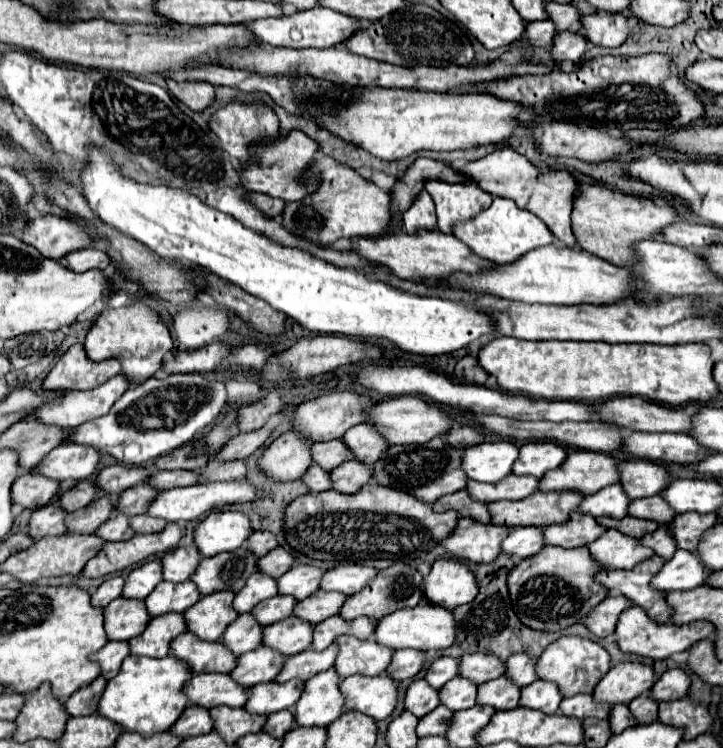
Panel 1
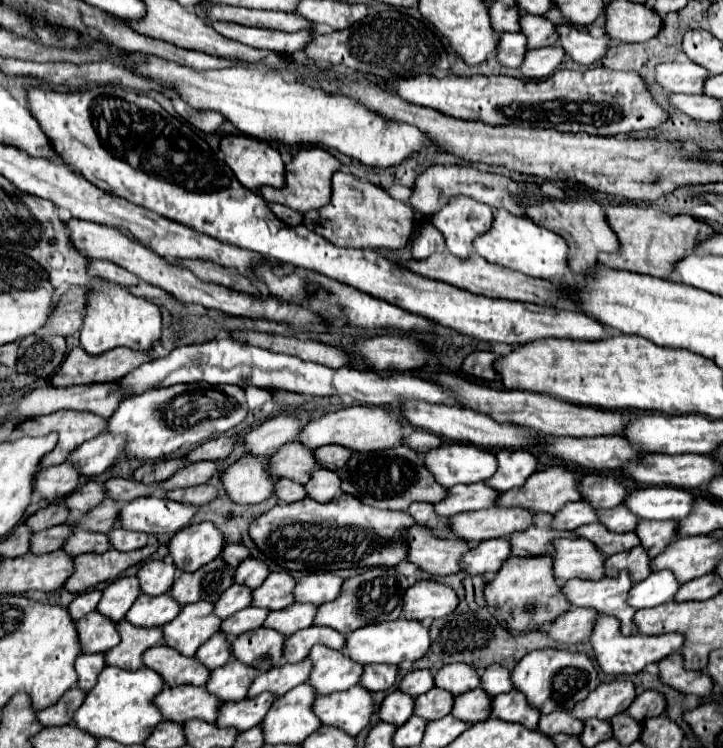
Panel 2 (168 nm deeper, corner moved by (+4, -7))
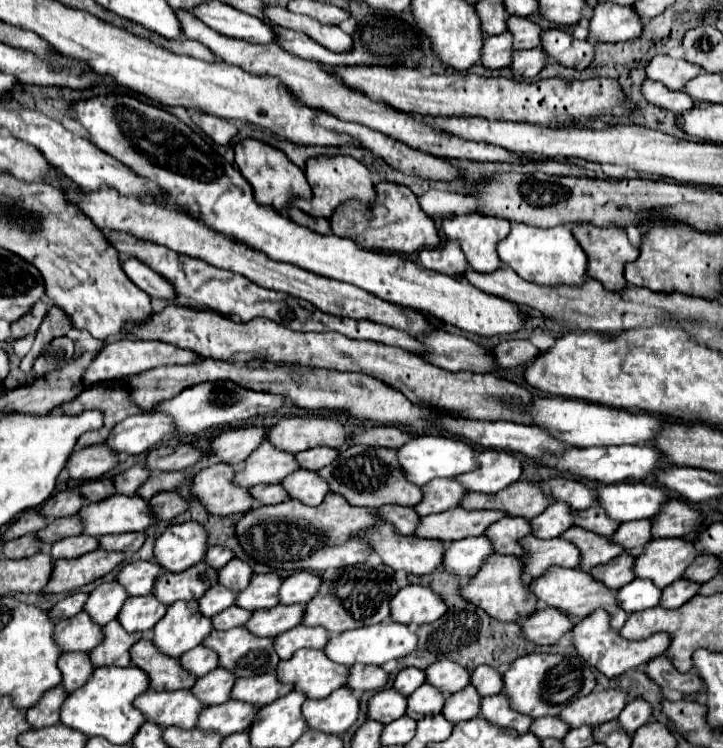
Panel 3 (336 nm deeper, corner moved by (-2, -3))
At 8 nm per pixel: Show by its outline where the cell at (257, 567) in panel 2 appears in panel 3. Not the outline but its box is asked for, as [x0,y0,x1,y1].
[219,559,253,593]

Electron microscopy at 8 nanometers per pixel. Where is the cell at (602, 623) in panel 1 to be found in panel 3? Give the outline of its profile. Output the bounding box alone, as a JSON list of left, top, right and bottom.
[521,607,573,645]

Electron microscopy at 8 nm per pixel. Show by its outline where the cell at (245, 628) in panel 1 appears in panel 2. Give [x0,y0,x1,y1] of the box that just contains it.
[195,631,233,671]

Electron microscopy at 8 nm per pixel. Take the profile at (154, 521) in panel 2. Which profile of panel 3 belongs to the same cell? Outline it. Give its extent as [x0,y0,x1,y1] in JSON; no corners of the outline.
[79,495,157,537]

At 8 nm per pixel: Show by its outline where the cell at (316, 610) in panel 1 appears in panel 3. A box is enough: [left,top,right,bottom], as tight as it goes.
[245,605,303,637]

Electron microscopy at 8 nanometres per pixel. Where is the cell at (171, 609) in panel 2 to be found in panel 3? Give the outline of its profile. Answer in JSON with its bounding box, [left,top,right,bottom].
[117,595,167,633]

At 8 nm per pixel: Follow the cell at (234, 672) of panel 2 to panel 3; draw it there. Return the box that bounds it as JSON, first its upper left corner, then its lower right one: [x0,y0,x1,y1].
[191,667,235,707]

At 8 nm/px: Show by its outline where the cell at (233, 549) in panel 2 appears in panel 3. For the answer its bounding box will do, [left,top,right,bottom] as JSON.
[203,547,233,569]

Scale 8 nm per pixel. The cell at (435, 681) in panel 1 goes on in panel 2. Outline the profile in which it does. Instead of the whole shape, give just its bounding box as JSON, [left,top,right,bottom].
[399,669,435,697]

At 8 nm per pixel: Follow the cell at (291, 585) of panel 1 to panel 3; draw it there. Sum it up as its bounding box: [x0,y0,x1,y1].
[235,573,281,611]

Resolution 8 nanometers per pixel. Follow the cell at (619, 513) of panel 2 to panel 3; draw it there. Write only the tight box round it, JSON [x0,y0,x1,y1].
[575,505,619,537]

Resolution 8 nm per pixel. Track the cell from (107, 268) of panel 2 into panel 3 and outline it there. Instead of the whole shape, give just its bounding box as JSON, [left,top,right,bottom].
[123,259,177,299]

